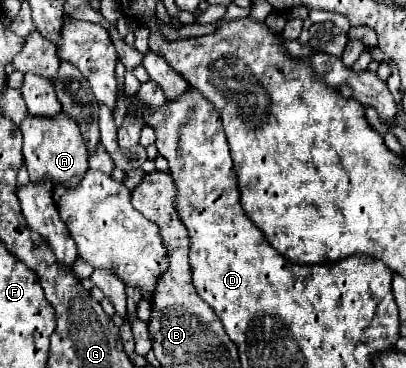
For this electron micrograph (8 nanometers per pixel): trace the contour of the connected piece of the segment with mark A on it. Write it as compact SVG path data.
M25 117L19 129L23 133L23 155L27 171L31 175L31 183L49 179L53 185L63 185L67 189L75 189L81 183L85 171L89 169L89 153L83 145L75 121L67 117L59 117L59 121L43 121L43 117Z

